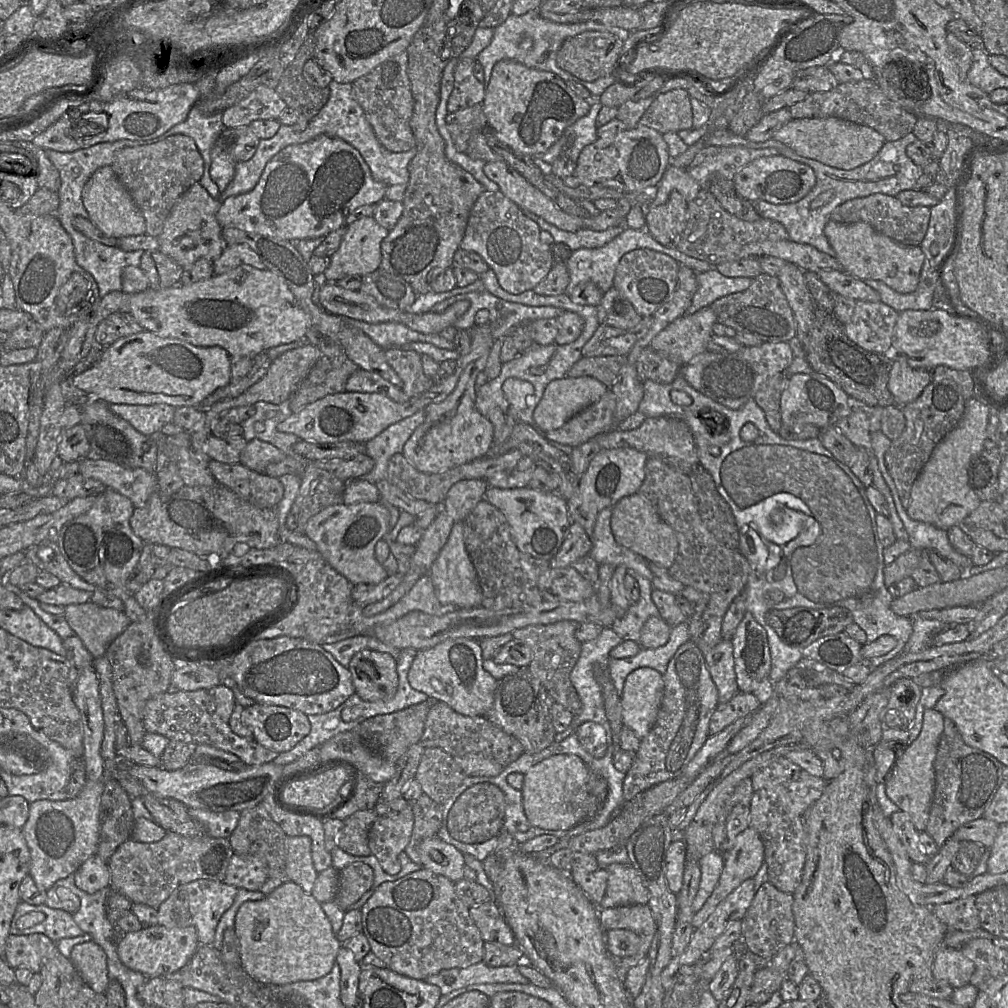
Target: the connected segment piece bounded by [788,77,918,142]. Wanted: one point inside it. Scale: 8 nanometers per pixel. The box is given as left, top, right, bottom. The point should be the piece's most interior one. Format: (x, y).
(863, 102)

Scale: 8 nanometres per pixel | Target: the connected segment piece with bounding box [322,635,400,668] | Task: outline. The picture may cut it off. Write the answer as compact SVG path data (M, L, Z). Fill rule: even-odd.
M359 635L336 643L324 644L322 647L346 668L348 668L352 657L357 652L364 649L388 653L395 659L395 661L400 655L399 649L383 643L372 635Z

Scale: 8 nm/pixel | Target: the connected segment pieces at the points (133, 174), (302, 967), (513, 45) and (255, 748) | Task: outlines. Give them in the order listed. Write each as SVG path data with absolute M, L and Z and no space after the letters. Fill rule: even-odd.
M183 134L171 135L148 145L125 147L116 153L111 166L142 211L146 234L155 237L161 234L165 220L179 197L199 182L204 172L204 161L195 141Z
M282 883L262 900L244 902L235 916L242 969L264 985L285 985L327 975L343 946L319 903L293 883Z
M540 7L530 10L523 15L510 14L507 19L494 28L493 37L490 44L482 50L476 57L476 61L483 67L484 71L484 86L489 83L492 69L494 65L503 59L517 61L529 68L552 72L560 77L564 82L574 81L584 86L592 96L600 97L600 95L613 83L611 76L598 78L593 82L583 81L576 78L572 74L562 70L556 63L556 55L563 42L573 36L576 36L585 31L609 32L618 36L623 42L627 40L630 32L612 25L605 25L596 21L585 21L577 23L556 23L540 16ZM523 37L531 37L533 46L529 50L520 48L520 41Z
M221 682L217 686L194 691L166 691L146 702L143 724L148 733L161 734L170 741L210 745L238 756L248 766L272 762L279 753L231 730L229 719L235 704L233 689L229 682Z

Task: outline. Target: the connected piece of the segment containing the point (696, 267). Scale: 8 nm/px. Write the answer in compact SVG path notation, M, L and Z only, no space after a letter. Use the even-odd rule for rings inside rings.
M624 228L624 230L618 236L602 247L580 248L572 252L569 259L565 262L570 278L565 294L570 296L572 290L577 285L584 282L593 282L603 293L605 293L613 286L613 279L620 259L626 253L635 249L651 249L664 253L675 259L680 265L687 266L696 273L706 272L716 267L715 265L712 265L708 262L687 256L675 247L663 246L657 242L646 230Z

